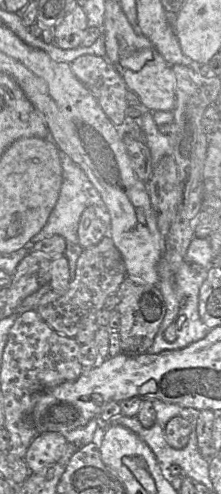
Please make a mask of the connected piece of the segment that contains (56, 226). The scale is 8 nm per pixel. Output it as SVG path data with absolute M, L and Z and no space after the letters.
M60 152L62 166L62 183L60 187L58 200L51 211L44 227L31 239L32 243L38 243L40 240L52 235L60 235L66 241L64 256L68 260L70 282L74 279L77 260L83 250L78 240L78 225L82 212L87 207L93 207L97 217L106 227L106 236L111 238L110 215L108 209L102 200L100 194L93 186L85 172L66 154Z

